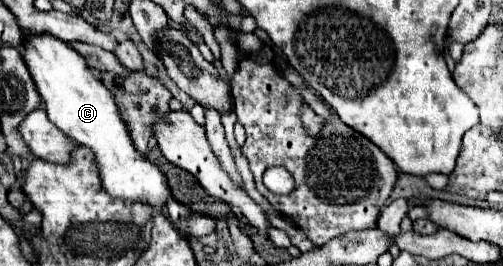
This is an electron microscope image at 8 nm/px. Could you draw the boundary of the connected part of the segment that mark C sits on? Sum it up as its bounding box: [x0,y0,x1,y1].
[22,34,170,208]

